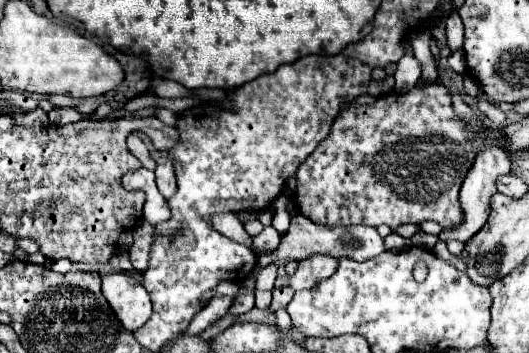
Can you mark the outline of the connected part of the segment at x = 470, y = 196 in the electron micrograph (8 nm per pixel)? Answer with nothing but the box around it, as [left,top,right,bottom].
[438,149,513,243]

